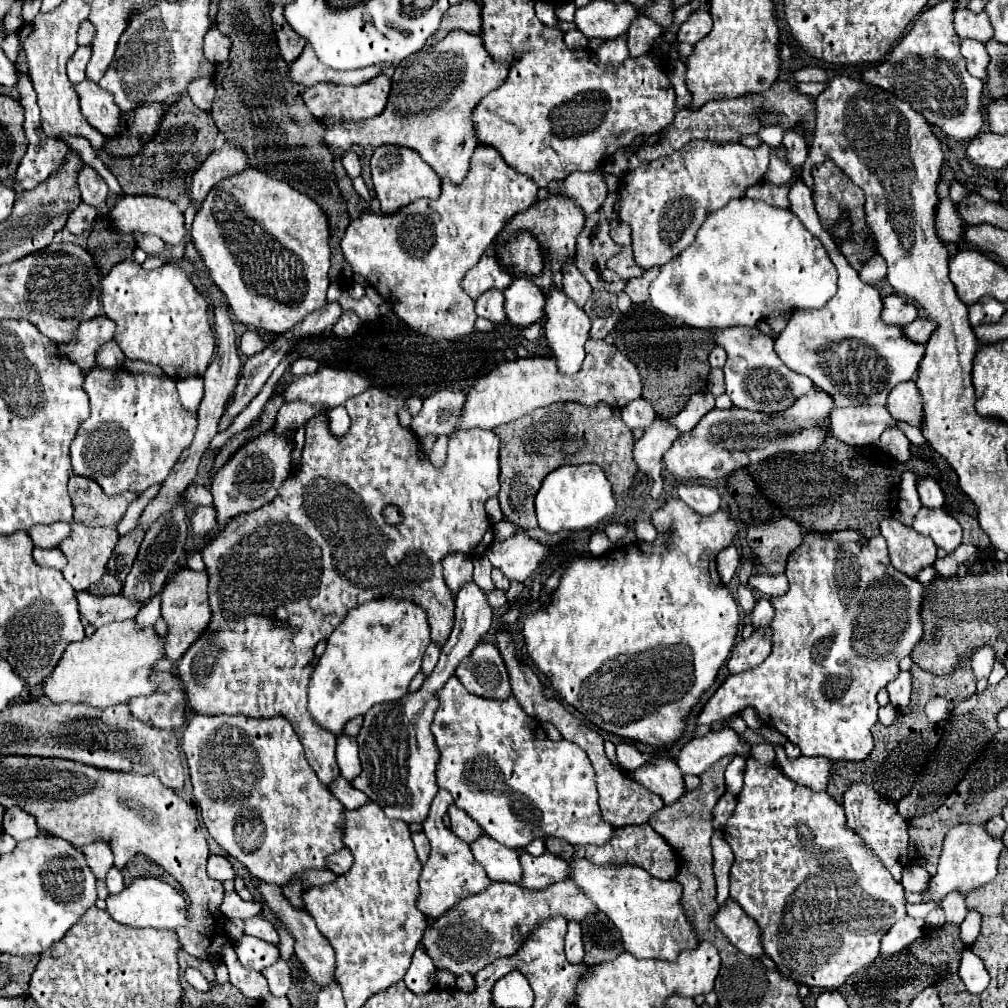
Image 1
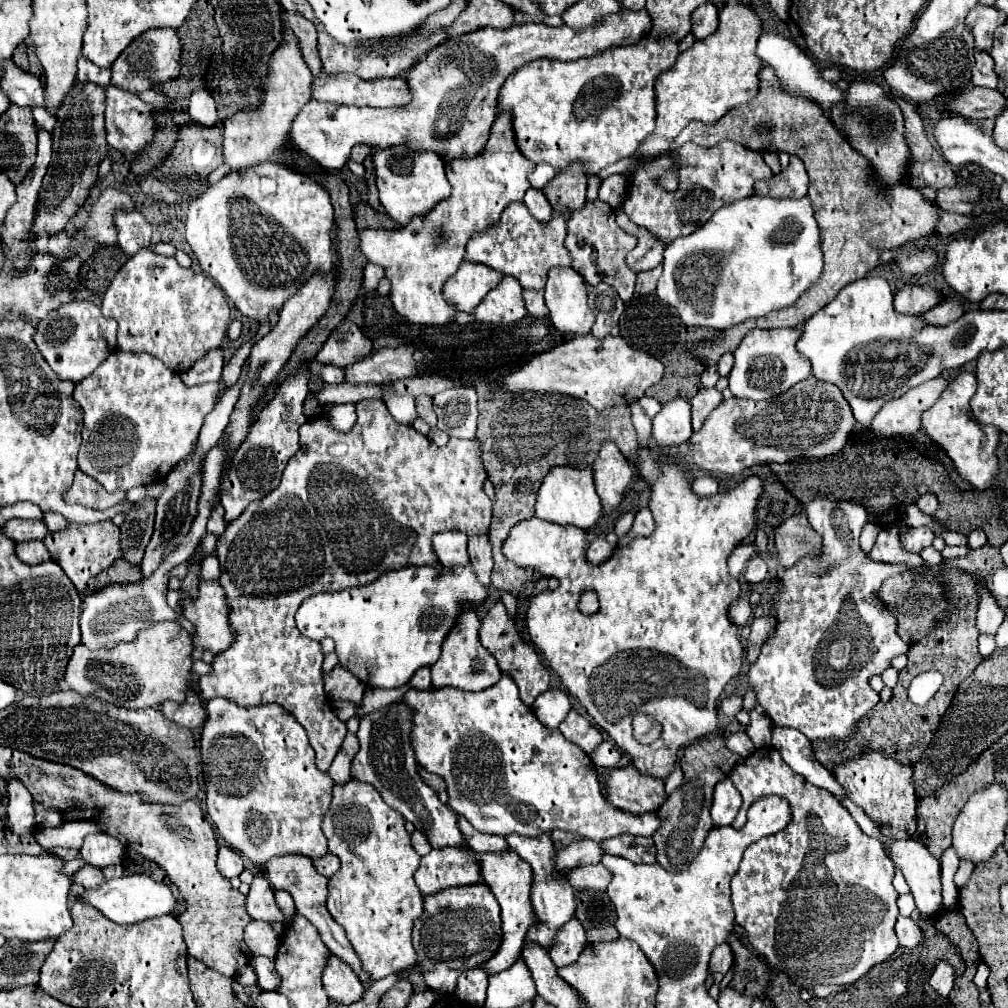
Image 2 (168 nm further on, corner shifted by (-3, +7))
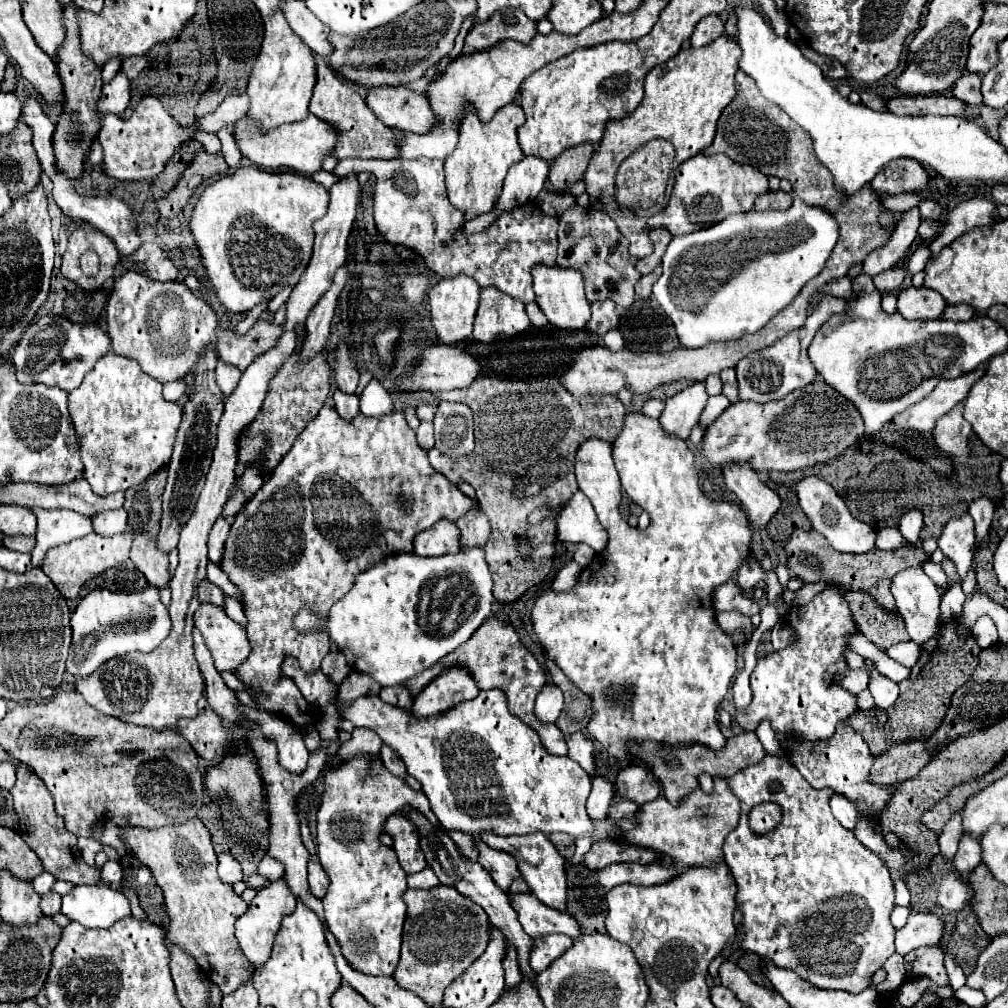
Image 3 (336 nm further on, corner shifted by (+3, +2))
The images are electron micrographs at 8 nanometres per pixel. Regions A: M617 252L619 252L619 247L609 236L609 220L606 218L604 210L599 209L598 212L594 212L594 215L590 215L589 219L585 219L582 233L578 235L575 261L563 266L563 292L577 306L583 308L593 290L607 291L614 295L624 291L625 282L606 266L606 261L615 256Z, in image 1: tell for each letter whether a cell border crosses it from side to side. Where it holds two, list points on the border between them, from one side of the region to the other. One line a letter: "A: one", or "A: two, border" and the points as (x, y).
A: two, border (575, 261), (577, 269), (593, 289)

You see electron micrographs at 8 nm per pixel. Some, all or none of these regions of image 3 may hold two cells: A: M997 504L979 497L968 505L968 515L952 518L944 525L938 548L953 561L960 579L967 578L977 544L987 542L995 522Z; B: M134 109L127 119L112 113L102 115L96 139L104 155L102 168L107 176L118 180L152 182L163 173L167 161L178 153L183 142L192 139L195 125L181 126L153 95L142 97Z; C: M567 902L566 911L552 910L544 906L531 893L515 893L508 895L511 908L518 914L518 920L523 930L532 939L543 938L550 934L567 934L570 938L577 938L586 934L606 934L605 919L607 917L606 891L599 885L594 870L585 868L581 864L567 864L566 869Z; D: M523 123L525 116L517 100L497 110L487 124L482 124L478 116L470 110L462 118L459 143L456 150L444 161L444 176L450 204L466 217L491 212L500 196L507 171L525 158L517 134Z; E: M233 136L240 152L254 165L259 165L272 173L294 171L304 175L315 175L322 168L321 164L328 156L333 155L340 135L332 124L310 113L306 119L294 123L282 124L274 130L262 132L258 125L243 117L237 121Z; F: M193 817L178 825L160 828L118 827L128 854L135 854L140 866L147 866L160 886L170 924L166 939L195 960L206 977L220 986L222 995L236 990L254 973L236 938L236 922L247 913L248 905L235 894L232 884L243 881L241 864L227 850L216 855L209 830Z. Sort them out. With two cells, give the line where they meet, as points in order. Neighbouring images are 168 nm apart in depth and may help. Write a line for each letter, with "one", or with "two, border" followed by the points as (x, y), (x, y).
A: two, border (968, 514), (973, 521), (973, 533), (977, 543)
B: one
C: two, border (566, 910), (578, 923), (582, 934)
D: one
E: one
F: two, border (217, 855), (217, 875), (222, 881), (231, 885)

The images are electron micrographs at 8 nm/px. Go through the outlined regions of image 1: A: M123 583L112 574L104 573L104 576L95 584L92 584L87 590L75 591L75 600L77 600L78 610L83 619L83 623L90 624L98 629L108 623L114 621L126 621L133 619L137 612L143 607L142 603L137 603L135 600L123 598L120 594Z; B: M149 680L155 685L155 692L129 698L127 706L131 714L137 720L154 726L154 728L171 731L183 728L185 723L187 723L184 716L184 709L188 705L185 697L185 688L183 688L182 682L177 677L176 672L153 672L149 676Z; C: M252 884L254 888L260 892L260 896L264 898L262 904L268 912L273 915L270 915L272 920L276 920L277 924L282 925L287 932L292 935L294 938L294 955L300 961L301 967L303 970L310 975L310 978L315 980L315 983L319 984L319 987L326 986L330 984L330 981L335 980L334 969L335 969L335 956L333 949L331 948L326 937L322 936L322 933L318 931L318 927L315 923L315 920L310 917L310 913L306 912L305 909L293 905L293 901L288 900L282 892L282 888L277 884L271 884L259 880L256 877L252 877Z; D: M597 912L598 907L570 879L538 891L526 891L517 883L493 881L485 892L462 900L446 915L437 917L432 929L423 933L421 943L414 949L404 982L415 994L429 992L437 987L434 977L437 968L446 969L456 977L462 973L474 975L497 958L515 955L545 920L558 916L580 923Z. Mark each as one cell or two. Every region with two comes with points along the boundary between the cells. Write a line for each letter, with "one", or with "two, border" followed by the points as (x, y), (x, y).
A: two, border (88, 591), (97, 595), (119, 594)
B: one
C: one
D: two, border (421, 942), (428, 955), (436, 968)

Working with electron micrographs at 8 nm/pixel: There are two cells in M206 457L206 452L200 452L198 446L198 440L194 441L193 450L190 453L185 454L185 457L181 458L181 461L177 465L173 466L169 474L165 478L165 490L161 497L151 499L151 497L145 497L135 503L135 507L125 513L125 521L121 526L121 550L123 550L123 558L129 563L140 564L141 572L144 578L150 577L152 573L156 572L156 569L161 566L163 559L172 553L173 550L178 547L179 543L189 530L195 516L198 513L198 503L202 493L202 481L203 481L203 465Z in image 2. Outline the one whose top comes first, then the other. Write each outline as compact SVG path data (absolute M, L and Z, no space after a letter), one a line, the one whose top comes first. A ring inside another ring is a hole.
M198 440L194 441L193 450L185 454L177 465L173 466L165 478L165 490L156 500L156 518L153 536L147 544L143 556L141 572L144 578L150 577L161 566L163 559L178 547L179 543L189 530L198 513L198 503L202 493L203 465L206 452L200 452Z
M145 497L135 503L135 507L125 513L121 526L121 550L123 558L132 564L141 564L147 544L154 532L156 499Z

